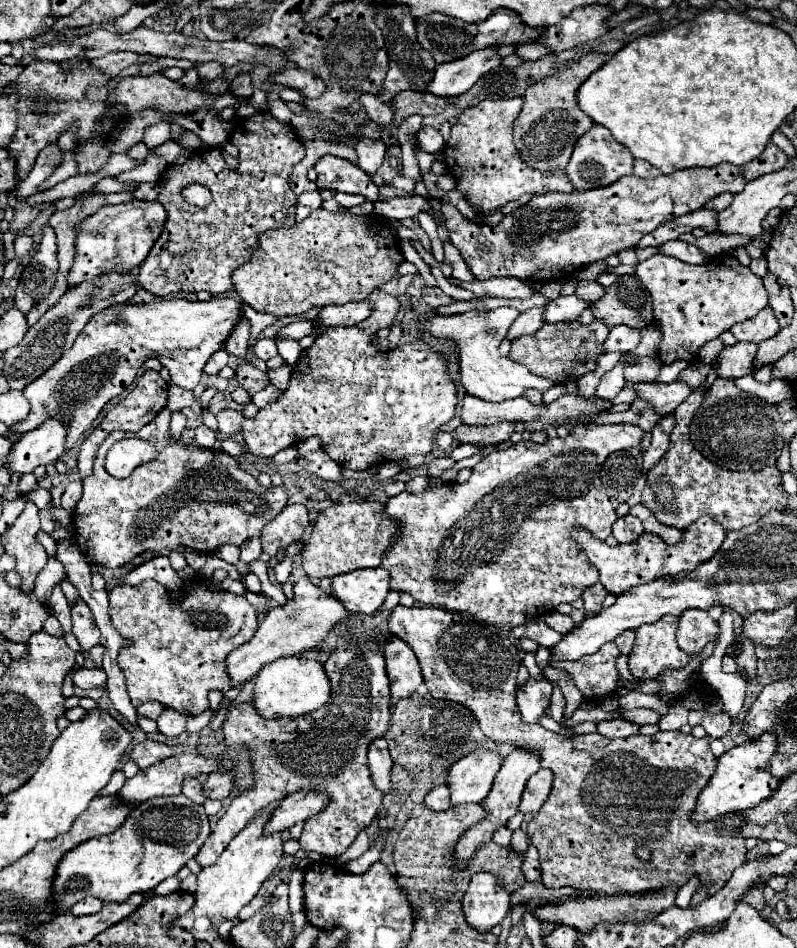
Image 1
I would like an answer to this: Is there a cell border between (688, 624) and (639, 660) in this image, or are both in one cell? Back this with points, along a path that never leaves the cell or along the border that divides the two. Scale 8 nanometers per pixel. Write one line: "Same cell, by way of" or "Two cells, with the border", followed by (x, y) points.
Two cells, with the border (678, 618), (677, 631), (675, 634), (677, 644), (684, 651), (686, 651), (687, 654), (695, 656)

